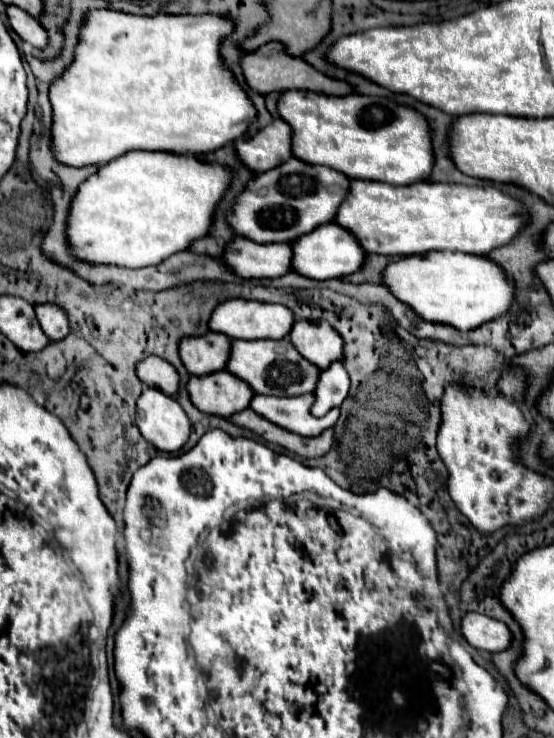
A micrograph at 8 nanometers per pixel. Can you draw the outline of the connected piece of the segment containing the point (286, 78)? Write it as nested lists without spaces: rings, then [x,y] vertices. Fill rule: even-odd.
[[[268,43],[262,45],[258,51],[248,53],[242,59],[242,69],[248,85],[260,93],[270,93],[270,91],[288,91],[288,89],[300,89],[300,91],[316,91],[316,93],[326,93],[326,95],[346,95],[354,93],[354,87],[348,81],[332,79],[312,67],[308,61],[302,57],[292,57],[286,53],[286,49],[280,43]]]

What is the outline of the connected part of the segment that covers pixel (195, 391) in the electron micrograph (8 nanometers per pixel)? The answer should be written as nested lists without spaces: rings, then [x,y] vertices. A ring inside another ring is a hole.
[[[216,371],[204,377],[190,377],[188,393],[192,403],[212,415],[232,417],[234,413],[246,409],[254,391],[250,391],[248,383],[242,383],[236,375],[228,371]]]

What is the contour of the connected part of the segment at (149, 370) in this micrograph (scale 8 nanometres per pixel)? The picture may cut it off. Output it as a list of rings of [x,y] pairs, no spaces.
[[[154,355],[146,357],[142,363],[138,363],[136,373],[140,377],[140,381],[146,387],[156,387],[166,395],[176,395],[178,387],[180,387],[180,375],[178,371],[166,363],[164,359],[158,359]]]

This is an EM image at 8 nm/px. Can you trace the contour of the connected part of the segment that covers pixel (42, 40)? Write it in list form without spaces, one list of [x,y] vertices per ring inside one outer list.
[[[10,5],[8,7],[8,21],[12,25],[12,29],[26,41],[32,43],[38,49],[44,49],[48,43],[48,35],[46,29],[38,23],[38,19],[34,19],[32,15],[26,15],[20,7]]]

